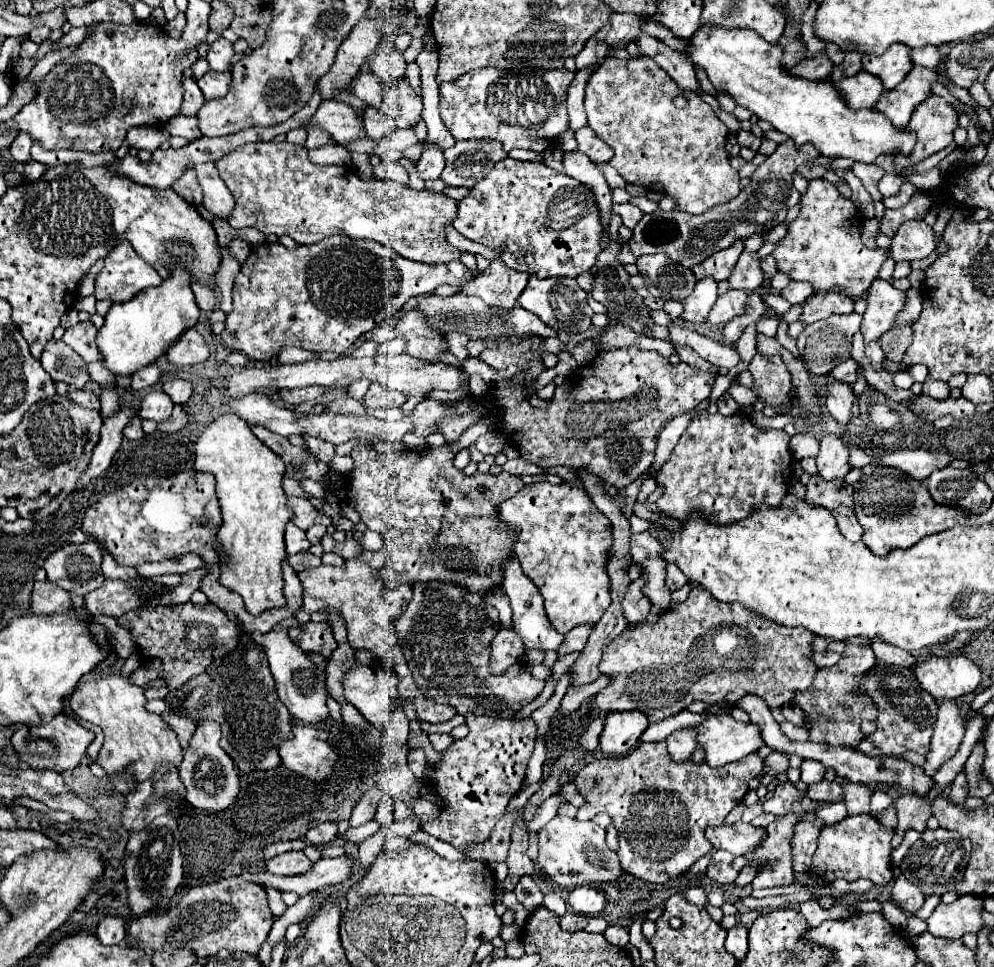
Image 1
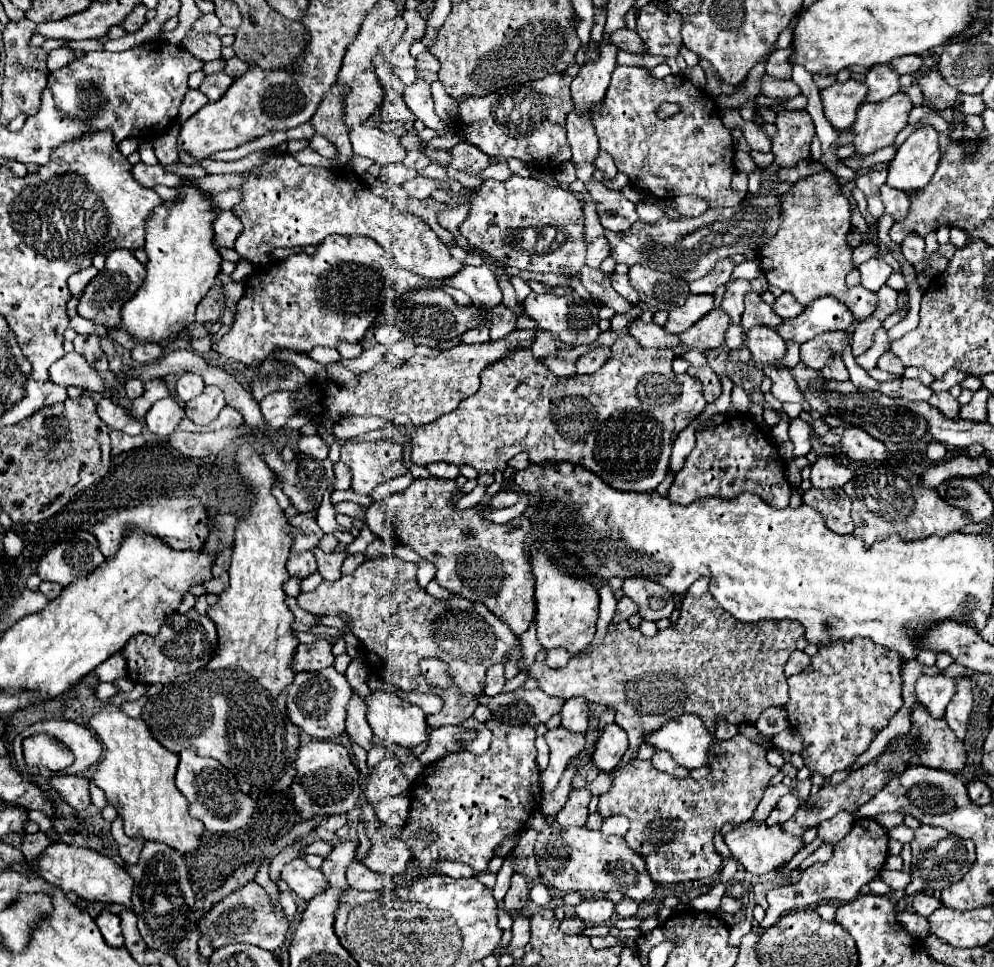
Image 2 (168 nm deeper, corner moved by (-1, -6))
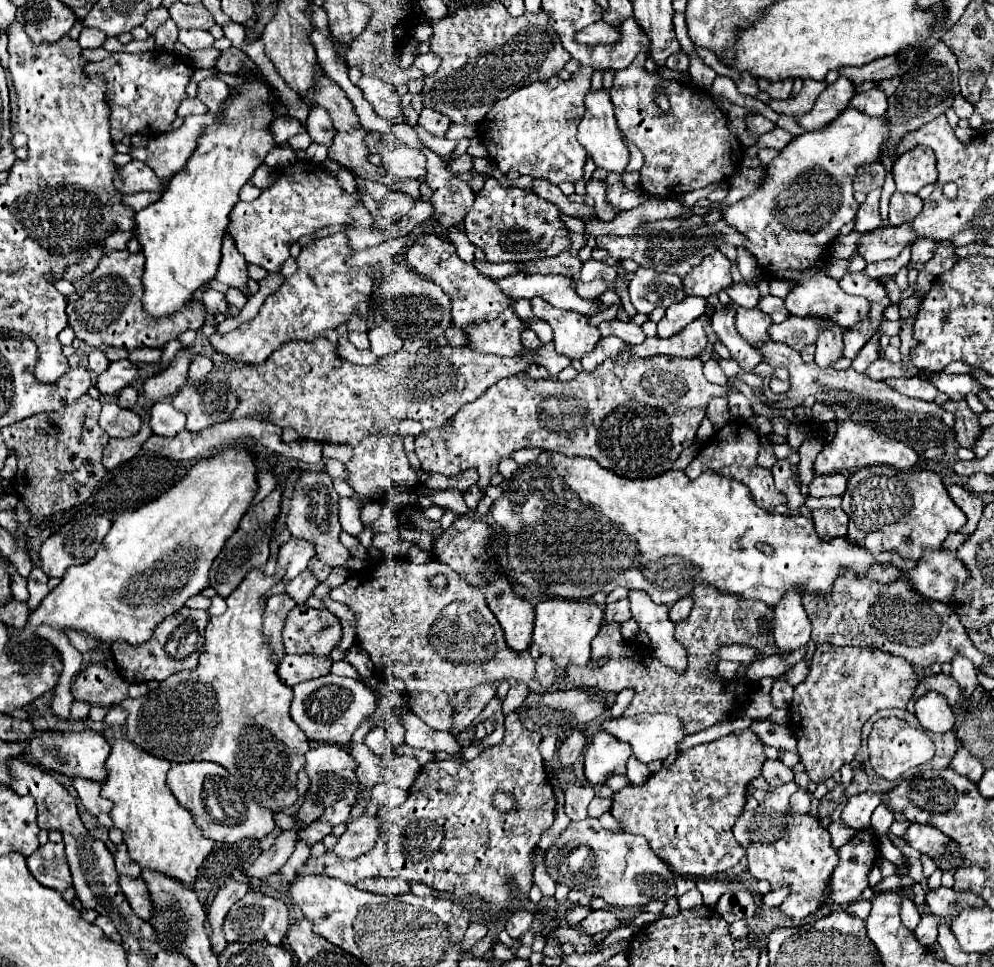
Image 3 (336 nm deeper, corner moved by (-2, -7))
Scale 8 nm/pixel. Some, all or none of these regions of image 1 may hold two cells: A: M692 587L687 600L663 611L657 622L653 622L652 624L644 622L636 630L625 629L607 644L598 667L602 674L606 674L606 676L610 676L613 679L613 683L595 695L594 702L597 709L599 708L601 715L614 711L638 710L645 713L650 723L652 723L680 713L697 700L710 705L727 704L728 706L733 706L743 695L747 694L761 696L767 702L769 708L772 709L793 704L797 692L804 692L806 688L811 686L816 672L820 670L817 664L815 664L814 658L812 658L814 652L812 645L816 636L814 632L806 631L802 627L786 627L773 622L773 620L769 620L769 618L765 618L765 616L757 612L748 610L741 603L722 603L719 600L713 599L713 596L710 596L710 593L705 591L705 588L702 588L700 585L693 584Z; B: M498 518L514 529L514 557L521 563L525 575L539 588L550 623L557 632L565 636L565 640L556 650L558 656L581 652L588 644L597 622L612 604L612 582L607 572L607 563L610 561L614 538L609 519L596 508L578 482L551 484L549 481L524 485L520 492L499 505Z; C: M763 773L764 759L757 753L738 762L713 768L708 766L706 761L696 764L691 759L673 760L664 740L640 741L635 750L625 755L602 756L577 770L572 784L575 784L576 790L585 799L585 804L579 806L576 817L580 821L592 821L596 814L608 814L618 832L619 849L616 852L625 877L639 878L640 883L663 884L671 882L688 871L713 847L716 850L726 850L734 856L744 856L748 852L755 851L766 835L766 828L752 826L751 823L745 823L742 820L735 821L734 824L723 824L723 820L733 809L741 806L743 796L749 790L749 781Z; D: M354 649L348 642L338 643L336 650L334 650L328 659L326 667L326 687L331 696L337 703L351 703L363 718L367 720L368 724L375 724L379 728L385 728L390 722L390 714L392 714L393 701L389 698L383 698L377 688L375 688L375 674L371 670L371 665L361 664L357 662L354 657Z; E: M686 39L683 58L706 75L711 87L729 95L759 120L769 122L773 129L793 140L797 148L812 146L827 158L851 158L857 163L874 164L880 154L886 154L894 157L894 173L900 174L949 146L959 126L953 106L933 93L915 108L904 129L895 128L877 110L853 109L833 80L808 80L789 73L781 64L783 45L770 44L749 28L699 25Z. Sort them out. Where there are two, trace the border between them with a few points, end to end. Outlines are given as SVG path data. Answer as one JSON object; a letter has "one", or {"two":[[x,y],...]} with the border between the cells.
{"A":"one","B":{"two":[[595,625],[579,623],[564,634]]},"C":{"two":[[722,824],[709,826],[703,832],[704,836],[714,846]]},"D":{"two":[[355,660],[342,675],[341,679],[342,696],[346,700]]},"E":{"two":[[906,127],[911,128],[915,132],[914,146],[908,155],[898,154],[894,157]]}}

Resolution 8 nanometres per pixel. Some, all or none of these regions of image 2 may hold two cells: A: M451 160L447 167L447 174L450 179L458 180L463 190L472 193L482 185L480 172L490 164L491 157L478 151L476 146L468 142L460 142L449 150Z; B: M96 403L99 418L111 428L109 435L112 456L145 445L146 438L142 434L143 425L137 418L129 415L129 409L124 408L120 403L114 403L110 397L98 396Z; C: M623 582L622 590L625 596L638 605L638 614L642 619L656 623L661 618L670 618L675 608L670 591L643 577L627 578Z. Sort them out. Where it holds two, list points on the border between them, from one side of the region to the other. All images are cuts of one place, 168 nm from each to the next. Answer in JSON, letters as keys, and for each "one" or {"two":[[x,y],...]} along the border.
{"A":"one","B":{"two":[[111,431],[116,429],[130,435],[141,434]]},"C":"one"}

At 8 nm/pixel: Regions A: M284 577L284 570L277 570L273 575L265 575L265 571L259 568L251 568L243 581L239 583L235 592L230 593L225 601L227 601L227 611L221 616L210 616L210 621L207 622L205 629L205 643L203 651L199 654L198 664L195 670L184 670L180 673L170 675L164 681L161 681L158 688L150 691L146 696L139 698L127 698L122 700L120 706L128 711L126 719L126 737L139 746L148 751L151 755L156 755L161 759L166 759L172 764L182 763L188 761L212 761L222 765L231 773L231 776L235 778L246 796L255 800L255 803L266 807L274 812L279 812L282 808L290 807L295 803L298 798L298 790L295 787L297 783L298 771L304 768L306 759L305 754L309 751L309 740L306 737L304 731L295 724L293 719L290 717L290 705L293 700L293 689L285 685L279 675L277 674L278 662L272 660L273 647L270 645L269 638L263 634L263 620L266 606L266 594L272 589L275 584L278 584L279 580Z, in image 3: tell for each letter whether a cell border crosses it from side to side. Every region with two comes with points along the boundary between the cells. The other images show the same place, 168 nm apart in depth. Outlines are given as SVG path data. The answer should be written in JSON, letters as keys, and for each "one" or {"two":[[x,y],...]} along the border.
{"A":"one"}

